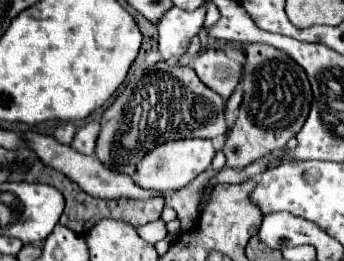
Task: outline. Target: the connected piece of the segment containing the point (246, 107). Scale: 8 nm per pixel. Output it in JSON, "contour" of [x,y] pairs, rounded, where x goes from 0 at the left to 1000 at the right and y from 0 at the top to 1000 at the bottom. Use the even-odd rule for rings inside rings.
{"contour":[[[730,165],[712,188],[712,218],[712,372],[695,410],[695,448],[666,494],[648,563],[648,586],[660,602],[654,640],[677,648],[701,648],[805,571],[828,571],[828,548],[875,502],[904,402],[904,333],[887,272],[823,195],[770,165]]]}

